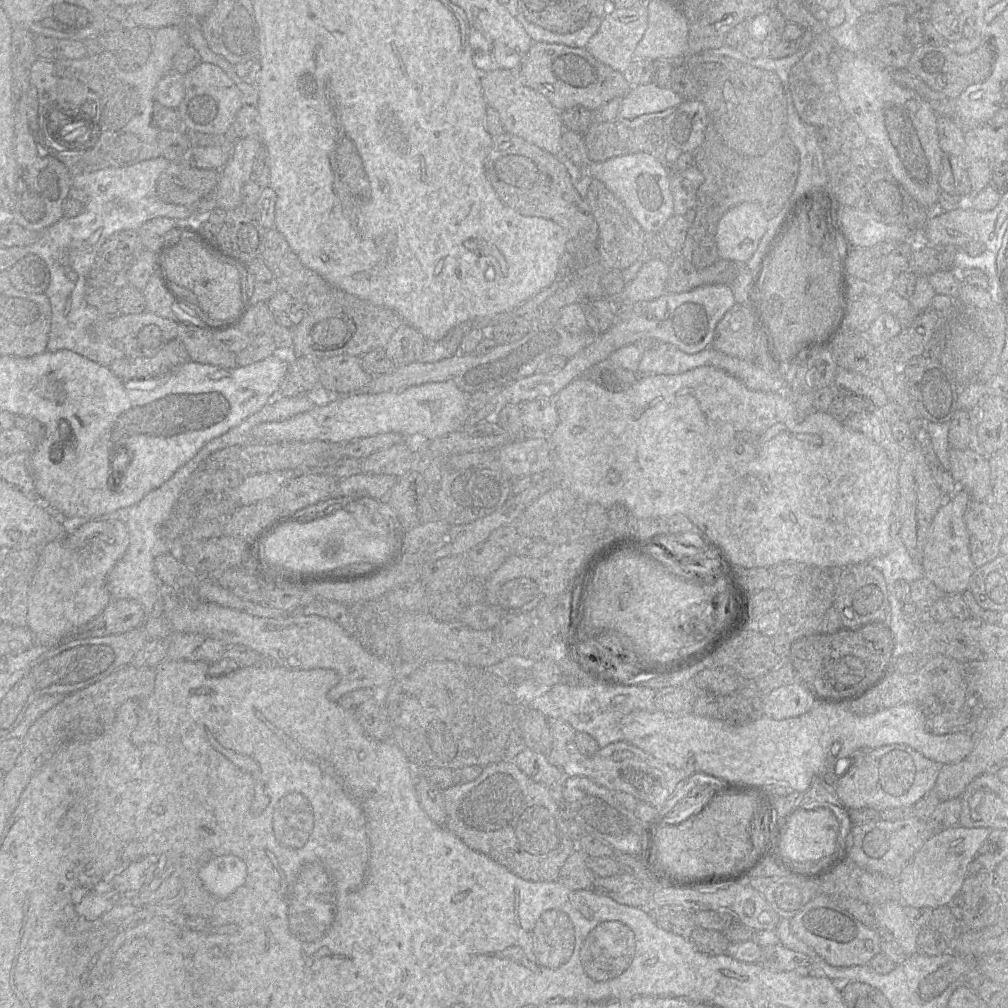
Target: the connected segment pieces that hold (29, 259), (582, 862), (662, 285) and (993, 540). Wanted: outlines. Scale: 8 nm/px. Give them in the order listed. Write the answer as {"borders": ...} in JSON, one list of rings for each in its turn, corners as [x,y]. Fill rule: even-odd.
{"borders":[[[[33,254],[25,256],[6,272],[12,285],[25,293],[45,293],[50,283],[45,261]]],[[[576,849],[559,871],[558,880],[570,889],[592,889],[595,874],[587,864],[587,854]]],[[[649,258],[640,268],[636,277],[626,283],[622,292],[619,293],[620,305],[633,305],[636,303],[647,303],[662,296],[666,292],[666,282],[669,274],[670,264],[661,260]]],[[[971,501],[964,521],[970,538],[973,564],[980,567],[1000,555],[1005,530],[987,501]]]]}

